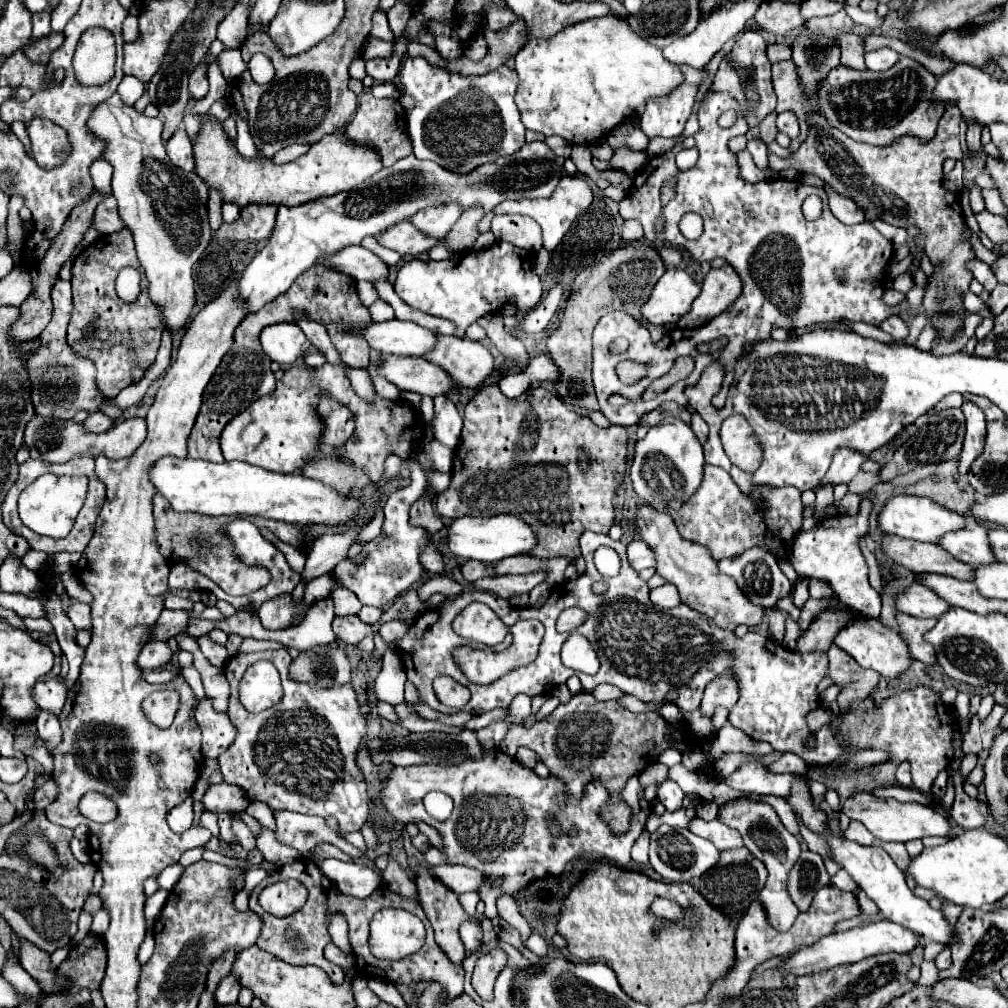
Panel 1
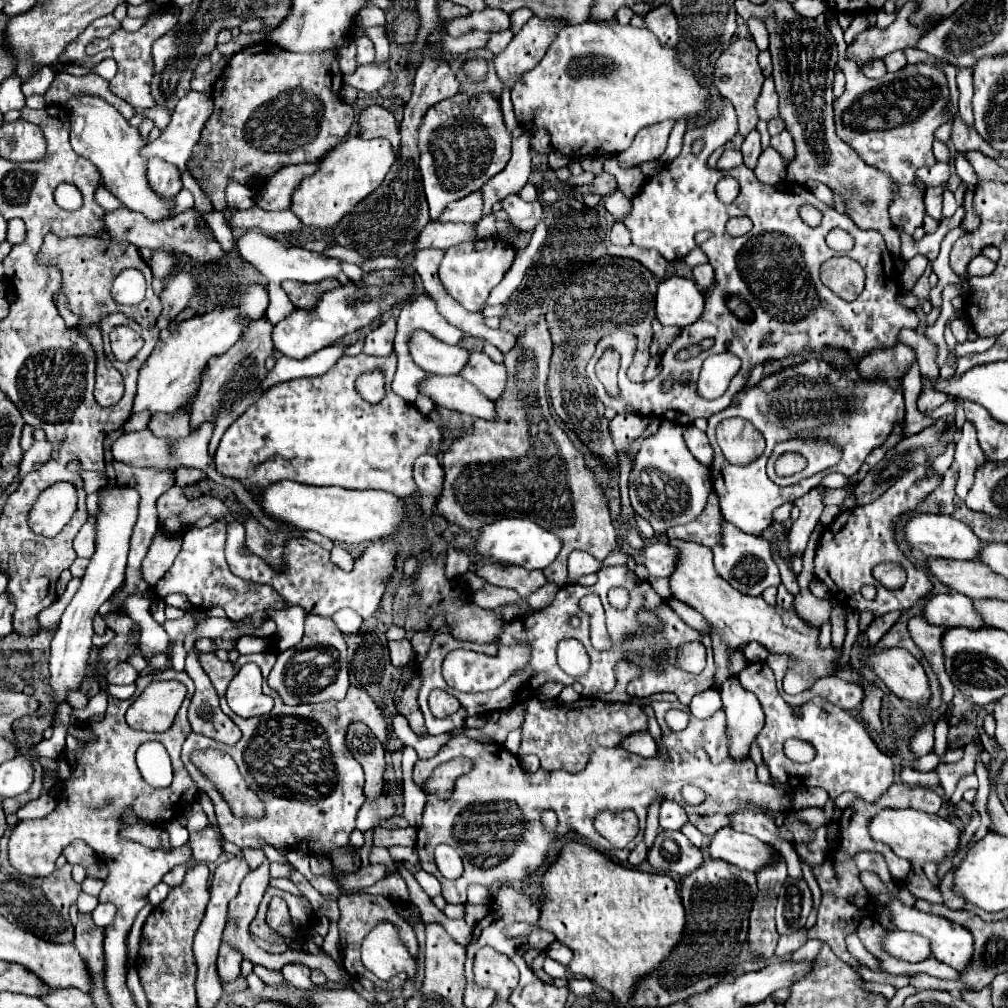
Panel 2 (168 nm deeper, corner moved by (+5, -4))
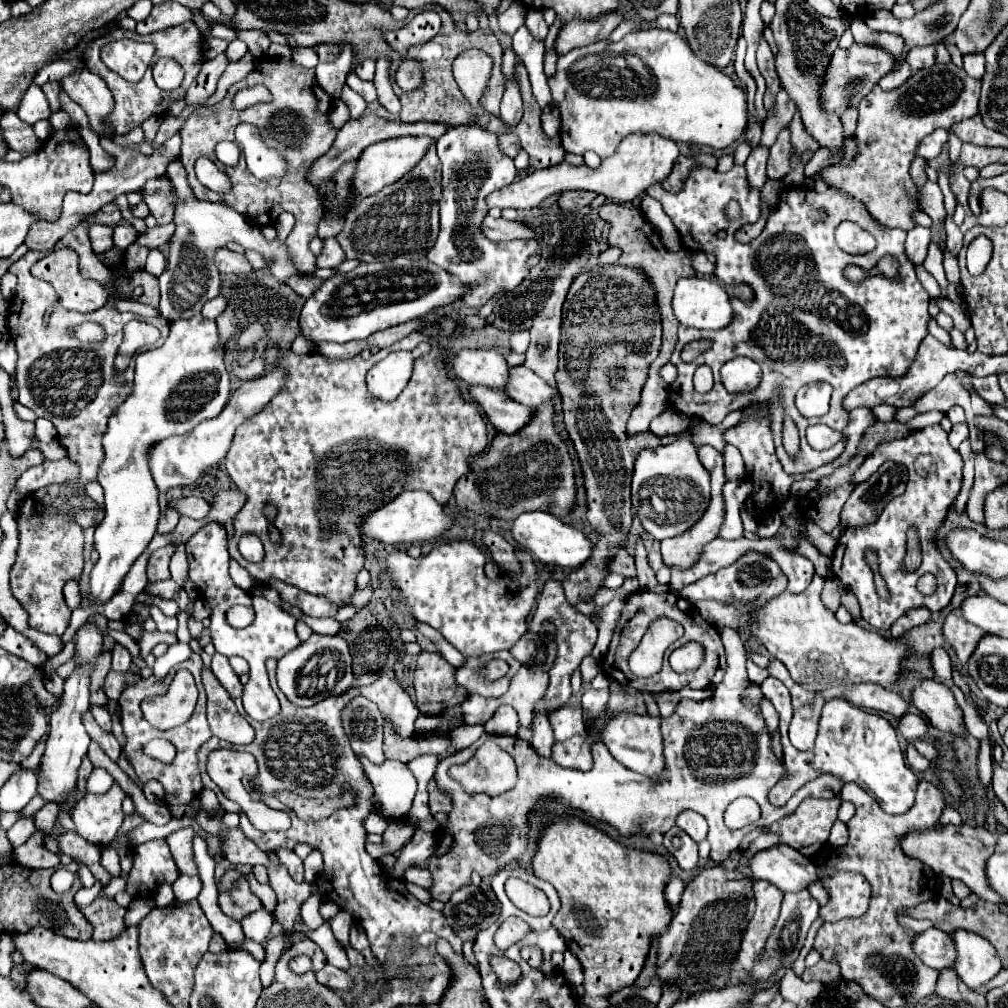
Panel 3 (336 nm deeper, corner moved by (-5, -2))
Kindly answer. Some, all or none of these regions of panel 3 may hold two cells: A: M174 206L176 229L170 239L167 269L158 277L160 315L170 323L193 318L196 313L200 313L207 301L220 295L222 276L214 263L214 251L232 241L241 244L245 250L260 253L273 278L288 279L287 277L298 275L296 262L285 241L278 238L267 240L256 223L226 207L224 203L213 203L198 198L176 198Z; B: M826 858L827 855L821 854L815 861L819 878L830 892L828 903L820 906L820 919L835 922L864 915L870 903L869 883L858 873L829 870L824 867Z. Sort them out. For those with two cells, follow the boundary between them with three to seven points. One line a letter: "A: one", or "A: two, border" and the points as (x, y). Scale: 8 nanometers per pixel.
A: one
B: one

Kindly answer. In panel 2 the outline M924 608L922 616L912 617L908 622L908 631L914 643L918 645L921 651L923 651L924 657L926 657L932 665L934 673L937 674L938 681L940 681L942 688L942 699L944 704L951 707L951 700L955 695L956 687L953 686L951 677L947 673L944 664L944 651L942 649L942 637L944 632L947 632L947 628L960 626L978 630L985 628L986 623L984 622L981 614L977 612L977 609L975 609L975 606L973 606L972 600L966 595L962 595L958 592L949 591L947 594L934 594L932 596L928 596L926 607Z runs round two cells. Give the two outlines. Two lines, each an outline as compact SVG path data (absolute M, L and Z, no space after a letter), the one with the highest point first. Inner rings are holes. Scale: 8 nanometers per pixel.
M949 591L947 594L928 596L922 616L932 625L943 628L967 627L978 630L985 628L986 623L966 595Z
M923 616L912 617L908 622L908 631L914 643L923 651L924 657L932 665L934 673L937 674L942 688L942 699L948 707L952 705L956 687L951 682L951 677L946 671L944 664L944 651L942 649L942 637L947 628L932 625Z

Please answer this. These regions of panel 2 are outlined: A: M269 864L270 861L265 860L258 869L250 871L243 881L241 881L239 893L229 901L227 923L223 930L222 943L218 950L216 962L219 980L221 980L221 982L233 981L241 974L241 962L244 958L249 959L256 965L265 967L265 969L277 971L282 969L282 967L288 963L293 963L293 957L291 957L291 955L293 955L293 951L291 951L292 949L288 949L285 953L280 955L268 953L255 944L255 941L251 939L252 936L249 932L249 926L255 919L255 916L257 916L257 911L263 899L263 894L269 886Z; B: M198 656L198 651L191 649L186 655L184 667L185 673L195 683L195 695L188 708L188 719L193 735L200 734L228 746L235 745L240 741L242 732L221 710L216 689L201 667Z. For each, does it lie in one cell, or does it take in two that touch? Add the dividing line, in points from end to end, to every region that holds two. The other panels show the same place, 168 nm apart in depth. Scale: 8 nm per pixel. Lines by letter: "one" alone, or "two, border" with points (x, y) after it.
A: two, border (222, 942), (225, 941), (233, 944), (243, 958)
B: one

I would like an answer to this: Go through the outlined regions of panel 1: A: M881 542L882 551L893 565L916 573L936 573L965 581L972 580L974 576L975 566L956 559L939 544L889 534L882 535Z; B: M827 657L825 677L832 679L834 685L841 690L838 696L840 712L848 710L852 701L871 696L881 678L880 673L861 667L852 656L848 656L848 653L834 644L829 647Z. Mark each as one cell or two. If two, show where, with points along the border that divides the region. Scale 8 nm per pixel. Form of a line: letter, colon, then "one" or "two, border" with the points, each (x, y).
A: one
B: one

